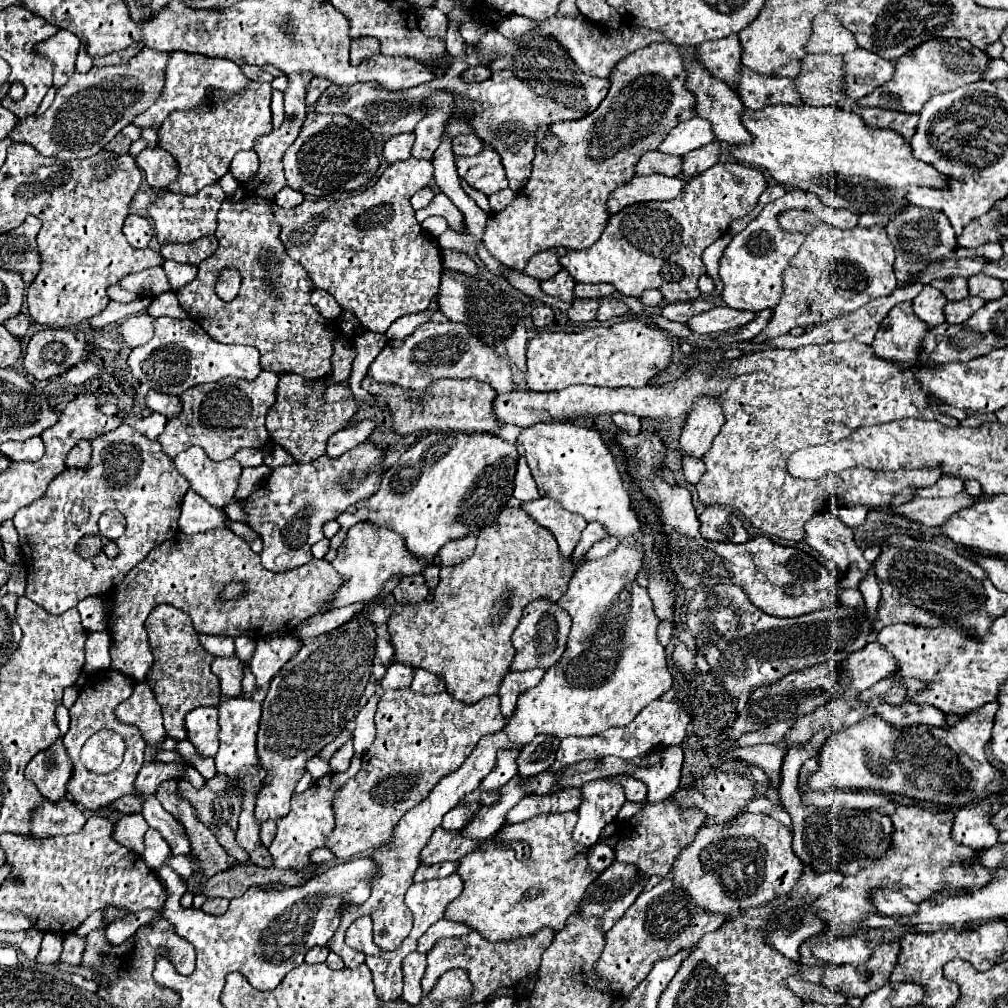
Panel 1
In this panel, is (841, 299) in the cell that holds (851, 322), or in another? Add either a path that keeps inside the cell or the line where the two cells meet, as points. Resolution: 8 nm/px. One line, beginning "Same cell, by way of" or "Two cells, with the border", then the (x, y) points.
Two cells, with the border (806, 329), (827, 323), (840, 315), (857, 311), (860, 307), (874, 299), (892, 295), (897, 288)

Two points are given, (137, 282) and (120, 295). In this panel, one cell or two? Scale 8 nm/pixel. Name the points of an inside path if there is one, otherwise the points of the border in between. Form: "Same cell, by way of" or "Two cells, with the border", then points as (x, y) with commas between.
Two cells, with the border (118, 284), (119, 288), (125, 289), (126, 291), (134, 292), (135, 294), (137, 294), (137, 296)

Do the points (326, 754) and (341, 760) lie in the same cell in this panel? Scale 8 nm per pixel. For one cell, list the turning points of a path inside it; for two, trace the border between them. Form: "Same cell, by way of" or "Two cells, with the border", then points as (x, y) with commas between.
Two cells, with the border (333, 772), (331, 766), (332, 757), (349, 740), (353, 741), (355, 756)

